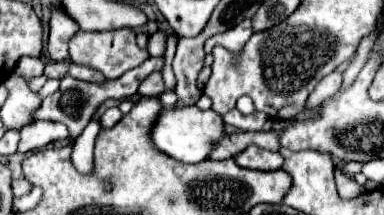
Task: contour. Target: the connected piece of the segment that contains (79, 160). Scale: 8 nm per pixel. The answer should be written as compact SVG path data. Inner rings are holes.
M92 118L84 128L84 132L74 140L72 162L82 174L88 174L92 170L92 150L94 150L94 138L98 132L100 132L100 120Z

